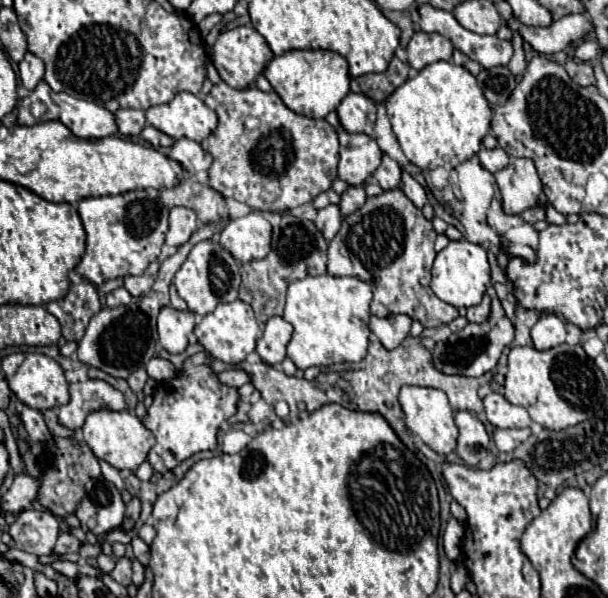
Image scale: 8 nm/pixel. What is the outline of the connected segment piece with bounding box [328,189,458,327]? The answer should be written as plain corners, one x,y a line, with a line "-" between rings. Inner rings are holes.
398,189
384,191
378,197
366,199
366,203
352,215
342,221
338,235
328,243
328,273
334,277
354,275
372,287
372,313
378,317
386,317
388,313
406,313
412,319
418,319
424,327
438,327
454,321
458,317
458,309
440,301
430,289
430,269
436,257
434,251
436,233
432,223
424,219
422,211
412,205
412,201

